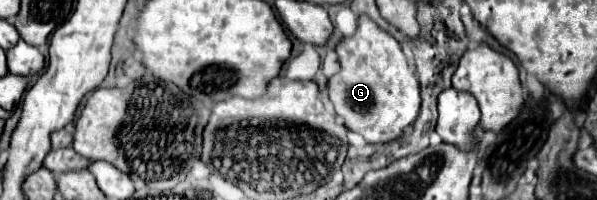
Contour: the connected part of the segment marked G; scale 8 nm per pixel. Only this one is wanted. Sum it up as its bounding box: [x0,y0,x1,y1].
[327,16,421,144]

